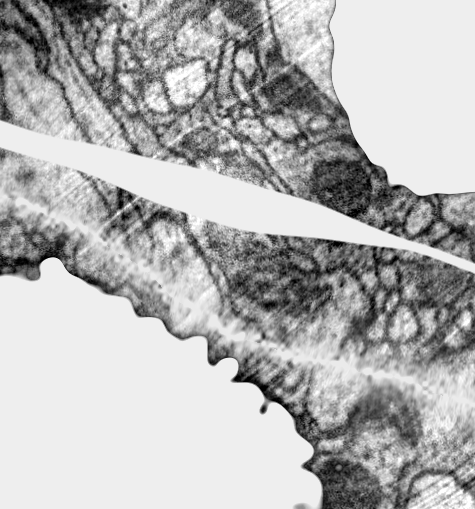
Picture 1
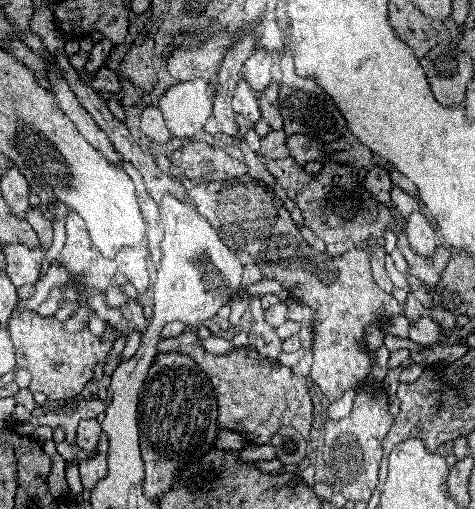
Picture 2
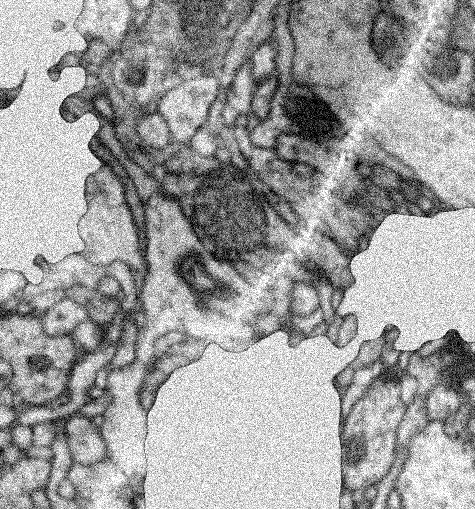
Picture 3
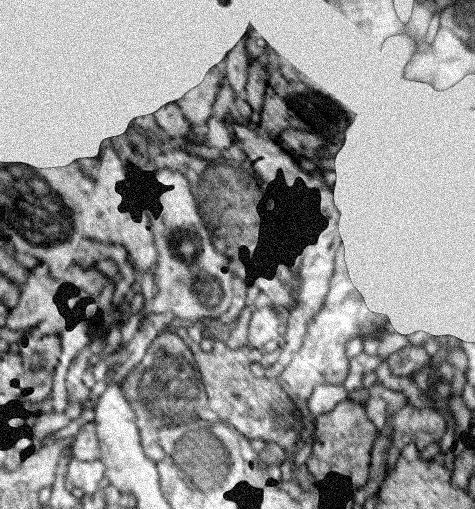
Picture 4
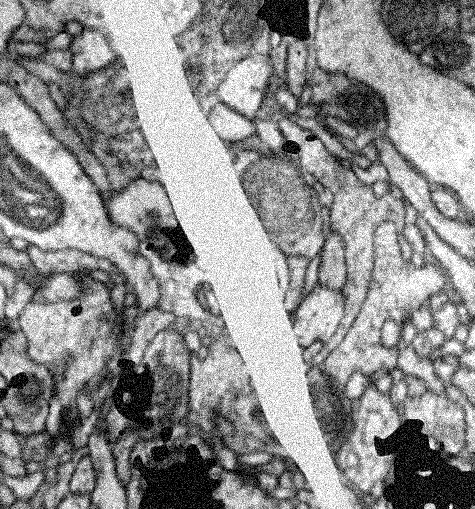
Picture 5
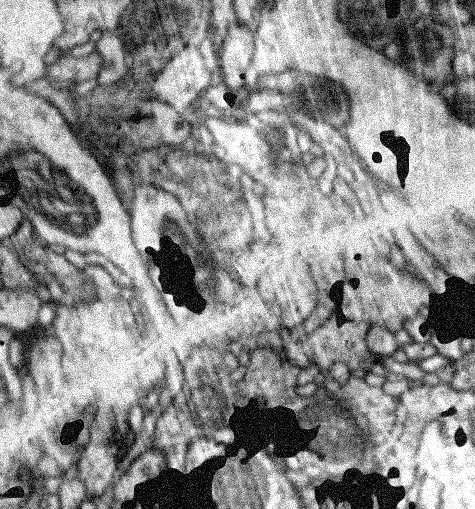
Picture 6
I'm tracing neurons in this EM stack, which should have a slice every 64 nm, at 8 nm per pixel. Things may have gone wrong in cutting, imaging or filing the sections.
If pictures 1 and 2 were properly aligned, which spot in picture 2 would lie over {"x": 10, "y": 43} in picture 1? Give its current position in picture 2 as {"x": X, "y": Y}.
{"x": 2, "y": 67}

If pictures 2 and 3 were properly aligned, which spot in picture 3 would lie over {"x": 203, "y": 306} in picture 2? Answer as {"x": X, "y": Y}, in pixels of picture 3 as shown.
{"x": 206, "y": 319}

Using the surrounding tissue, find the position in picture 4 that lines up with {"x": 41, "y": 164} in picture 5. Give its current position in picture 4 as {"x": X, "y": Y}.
{"x": 59, "y": 182}

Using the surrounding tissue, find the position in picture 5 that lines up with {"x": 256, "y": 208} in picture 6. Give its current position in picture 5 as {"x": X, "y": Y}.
{"x": 324, "y": 215}

